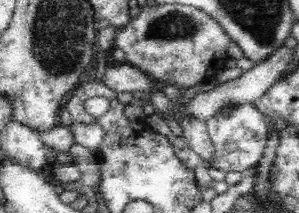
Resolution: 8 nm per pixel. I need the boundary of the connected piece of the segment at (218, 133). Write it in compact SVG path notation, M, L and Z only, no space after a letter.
M249 101L247 104L224 105L204 122L209 139L213 143L213 155L210 157L212 168L225 173L245 174L258 165L266 147L268 125L266 116L259 110L255 101Z

